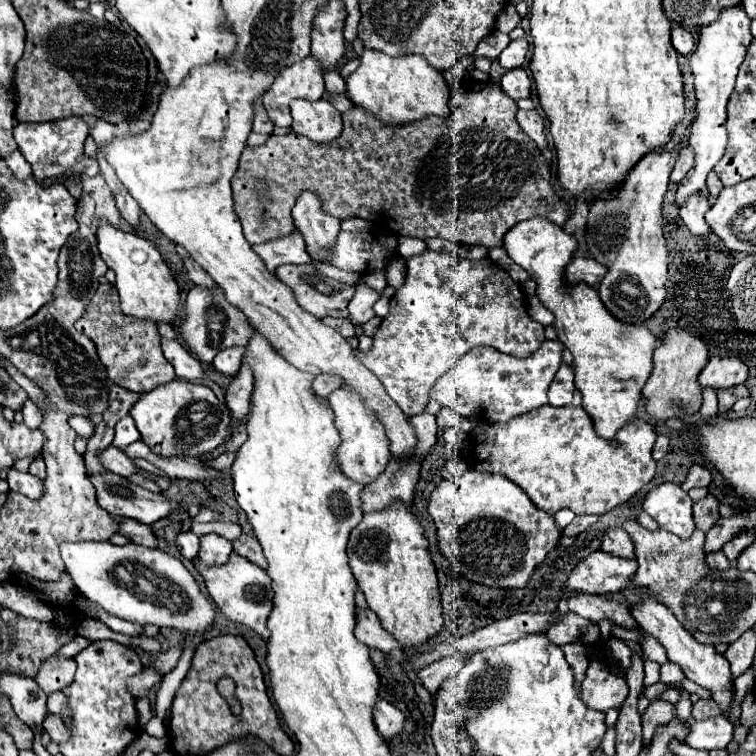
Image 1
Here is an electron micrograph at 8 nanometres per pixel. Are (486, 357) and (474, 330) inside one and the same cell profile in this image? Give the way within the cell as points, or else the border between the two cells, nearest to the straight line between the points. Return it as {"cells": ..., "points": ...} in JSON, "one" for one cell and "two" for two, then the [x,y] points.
{"cells":"two","points":[[431,399],[430,393],[436,381],[448,373],[470,349],[488,346],[499,349],[502,353],[507,353],[514,357],[529,357],[546,340]]}

